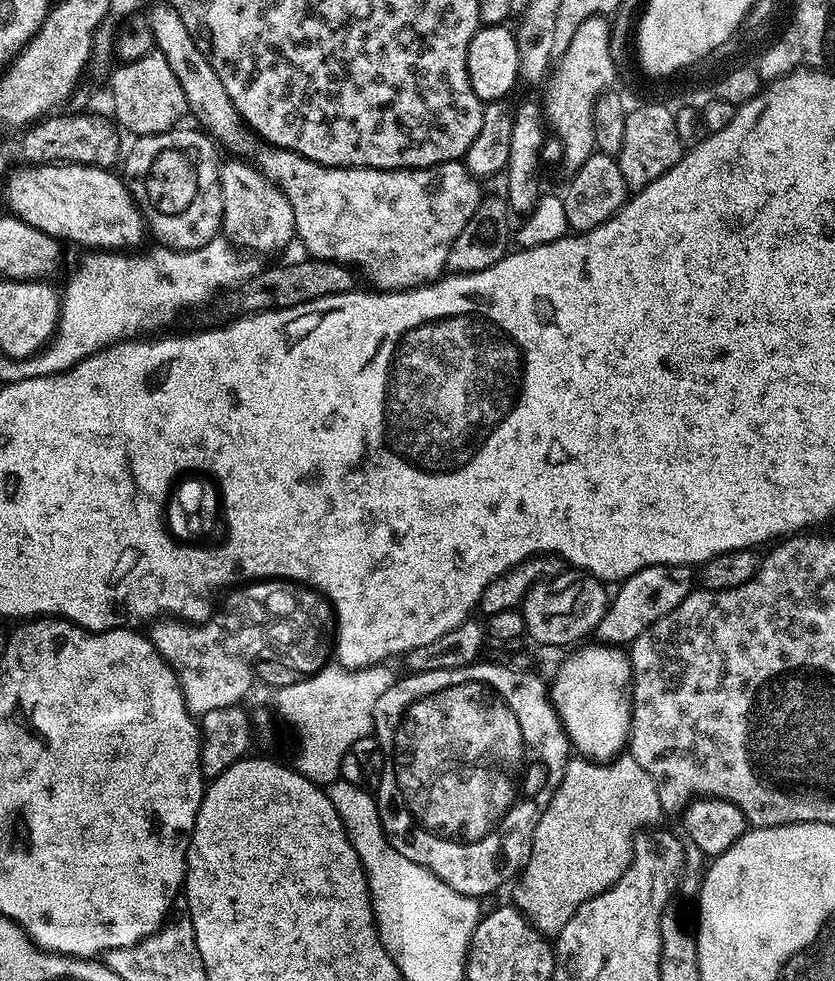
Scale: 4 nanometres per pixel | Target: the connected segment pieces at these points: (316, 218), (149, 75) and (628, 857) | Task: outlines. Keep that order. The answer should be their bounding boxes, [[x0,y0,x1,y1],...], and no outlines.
[[255,142,482,292],[110,50,188,138],[511,754,661,938]]

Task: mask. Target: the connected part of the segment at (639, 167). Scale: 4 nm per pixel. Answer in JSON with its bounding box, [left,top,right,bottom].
[616,102,685,190]

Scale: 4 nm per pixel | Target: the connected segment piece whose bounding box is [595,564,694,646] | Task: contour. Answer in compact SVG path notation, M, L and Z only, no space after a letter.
M655 564L638 570L617 588L620 589L609 599L595 635L614 646L628 646L694 591L694 572L686 564Z

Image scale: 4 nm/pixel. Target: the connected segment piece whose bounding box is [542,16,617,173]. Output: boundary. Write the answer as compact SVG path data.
M605 17L586 18L586 22L578 26L574 38L570 38L566 50L559 53L543 89L542 112L547 127L556 131L556 136L564 147L564 164L569 173L580 169L582 162L586 162L586 158L597 151L594 142L594 102L611 85L608 83L617 79L610 54L611 32L609 21Z

